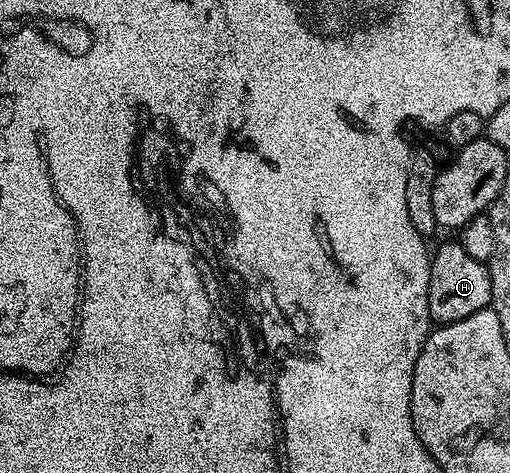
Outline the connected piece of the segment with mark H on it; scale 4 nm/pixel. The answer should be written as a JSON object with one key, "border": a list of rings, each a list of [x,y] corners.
{"border":[[[460,242],[453,244],[441,244],[437,248],[437,253],[432,253],[429,260],[429,318],[430,321],[436,322],[438,325],[450,324],[451,322],[459,322],[463,318],[471,318],[471,314],[475,314],[479,310],[490,307],[493,302],[491,294],[491,278],[489,277],[489,269],[484,263],[475,258],[471,258],[471,254],[467,254],[467,250],[463,250]]]}

